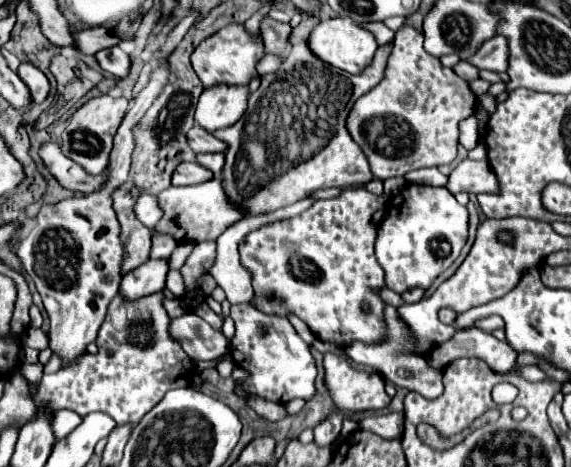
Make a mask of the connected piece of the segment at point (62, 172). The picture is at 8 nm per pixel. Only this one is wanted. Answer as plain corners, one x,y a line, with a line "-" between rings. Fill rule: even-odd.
43,142
39,148
39,158
43,160
49,174
67,190
75,190
81,194
97,190
107,176
91,176
79,164
65,158
55,142

